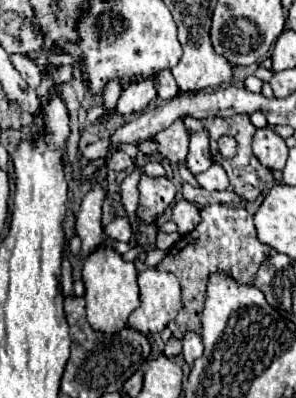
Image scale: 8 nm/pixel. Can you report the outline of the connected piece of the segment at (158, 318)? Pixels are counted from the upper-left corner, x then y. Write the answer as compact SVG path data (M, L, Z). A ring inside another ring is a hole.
M149 268L139 274L141 306L131 314L129 326L147 336L161 332L179 312L181 288L171 272Z

